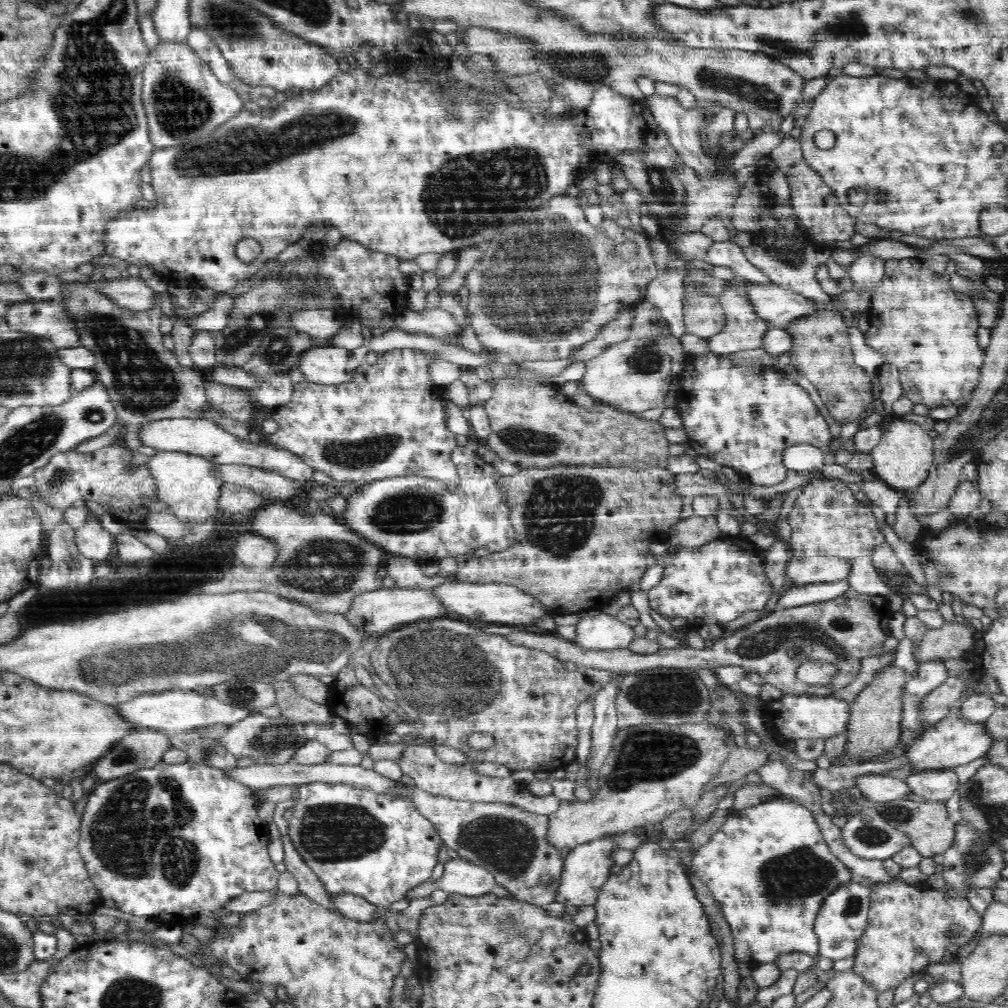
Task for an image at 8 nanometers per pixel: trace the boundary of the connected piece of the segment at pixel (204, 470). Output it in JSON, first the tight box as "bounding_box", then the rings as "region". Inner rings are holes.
{"bounding_box":[147,450,223,531],"region":[[[164,450],[151,456],[147,467],[155,482],[157,499],[168,506],[168,512],[178,518],[186,531],[217,514],[216,503],[223,483],[215,477],[216,464],[195,454]]]}

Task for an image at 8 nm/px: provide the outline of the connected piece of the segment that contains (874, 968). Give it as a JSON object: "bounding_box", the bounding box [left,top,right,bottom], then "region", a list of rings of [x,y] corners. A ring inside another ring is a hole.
{"bounding_box":[853,875,982,992],"region":[[[897,875],[894,882],[888,884],[874,883],[870,888],[870,906],[868,911],[868,926],[864,934],[857,940],[857,949],[854,955],[853,971],[871,984],[871,988],[877,992],[895,990],[906,978],[910,978],[914,972],[924,971],[927,966],[945,962],[950,958],[946,951],[948,944],[964,946],[974,938],[974,934],[982,926],[982,917],[970,905],[964,896],[956,896],[952,892],[942,892],[924,885],[909,885]],[[952,924],[962,926],[963,931],[952,937],[948,928]]]}

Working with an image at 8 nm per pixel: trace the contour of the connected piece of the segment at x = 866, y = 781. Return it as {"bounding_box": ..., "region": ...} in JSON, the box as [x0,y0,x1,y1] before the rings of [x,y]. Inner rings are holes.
{"bounding_box":[854,774,912,805],"region":[[[876,774],[858,776],[854,785],[868,799],[869,805],[882,805],[888,804],[890,801],[903,800],[903,797],[912,793],[906,780],[892,776]]]}

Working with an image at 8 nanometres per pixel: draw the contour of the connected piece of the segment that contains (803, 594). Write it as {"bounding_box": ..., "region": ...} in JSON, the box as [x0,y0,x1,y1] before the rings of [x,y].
{"bounding_box":[776,578,850,609],"region":[[[847,578],[836,582],[814,582],[814,584],[804,586],[787,586],[776,606],[786,609],[806,604],[816,604],[816,602],[826,602],[826,600],[834,600],[834,598],[842,596],[850,588]]]}

